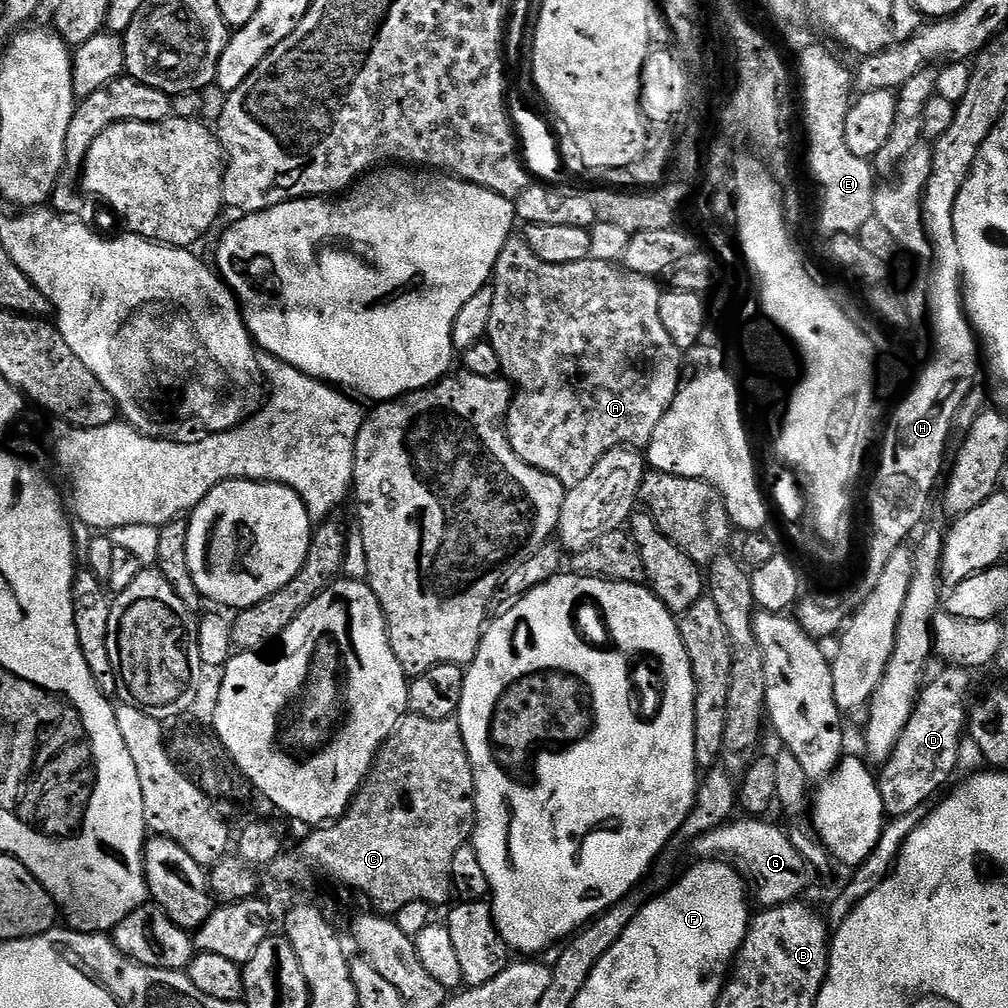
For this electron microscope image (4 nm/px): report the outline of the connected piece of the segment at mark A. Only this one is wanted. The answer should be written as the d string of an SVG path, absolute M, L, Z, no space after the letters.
M510 238L506 242L506 246L502 246L502 254L498 254L496 269L492 272L490 281L492 308L490 307L488 312L490 343L494 346L494 350L500 352L503 371L509 372L509 374L507 373L509 377L516 376L519 372L536 372L536 380L524 376L520 381L515 381L512 404L508 407L506 417L506 435L514 454L518 454L518 458L522 462L558 478L558 482L562 482L565 489L570 489L578 486L578 482L582 482L582 478L586 478L586 474L590 474L590 470L594 470L594 466L598 466L600 459L610 450L625 446L637 450L647 449L654 430L657 429L676 396L675 390L679 384L678 376L682 373L681 351L670 338L670 334L660 327L657 317L662 288L661 285L656 285L659 283L653 277L639 276L616 264L607 264L591 258L551 264L550 261L543 260L526 241L516 239Z

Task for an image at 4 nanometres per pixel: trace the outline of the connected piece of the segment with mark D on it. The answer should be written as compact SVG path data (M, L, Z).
M948 666L945 667L942 674L931 677L921 687L914 710L910 714L910 722L906 722L906 730L902 730L902 734L898 738L898 746L894 746L890 758L878 772L882 806L889 817L910 814L914 810L927 805L927 800L952 775L957 775L956 763L958 762L959 742L966 735L966 725L970 715L970 701L973 699L972 676L973 673L969 669Z

